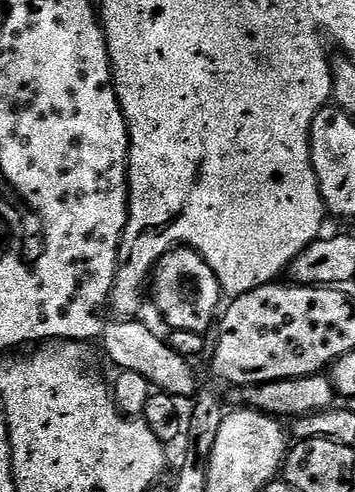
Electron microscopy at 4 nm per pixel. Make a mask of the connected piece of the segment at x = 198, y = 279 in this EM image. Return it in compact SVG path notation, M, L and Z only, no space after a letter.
M177 246L176 249L166 252L166 256L162 256L154 267L154 273L150 278L151 286L152 294L156 297L156 306L164 313L164 318L172 330L207 335L212 321L213 326L217 321L216 309L222 300L219 281L210 264L206 264L203 256L192 247Z

